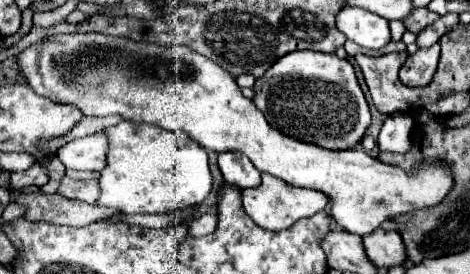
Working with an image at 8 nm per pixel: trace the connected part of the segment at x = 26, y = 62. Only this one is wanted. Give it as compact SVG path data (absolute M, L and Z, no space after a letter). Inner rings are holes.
M58 34L48 36L38 44L32 44L26 52L18 54L20 70L26 76L28 86L52 102L72 104L86 116L110 116L118 114L124 120L148 122L174 132L186 132L194 142L212 152L240 152L252 160L252 164L266 174L272 174L292 186L320 190L330 196L332 218L348 232L364 236L374 232L384 220L394 214L412 212L416 208L436 206L452 188L450 170L442 164L420 166L416 174L404 172L398 166L384 164L364 150L324 150L306 142L296 142L286 134L280 134L268 124L264 114L252 100L244 98L236 78L220 68L216 62L190 50L188 46L160 46L150 42L134 42L122 36L108 34Z

